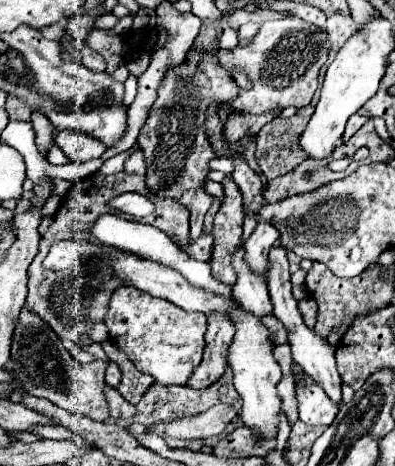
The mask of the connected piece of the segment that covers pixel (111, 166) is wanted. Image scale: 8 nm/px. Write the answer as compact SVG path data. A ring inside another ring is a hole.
M121 152L121 154L105 160L103 166L101 166L101 170L99 170L99 174L117 174L117 172L123 172L123 160L125 160L127 156L129 156L129 154Z

